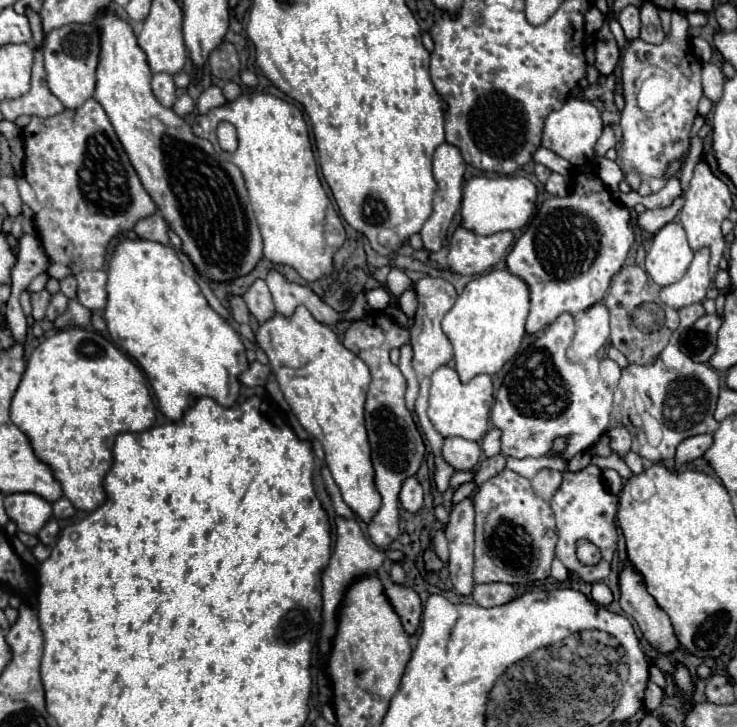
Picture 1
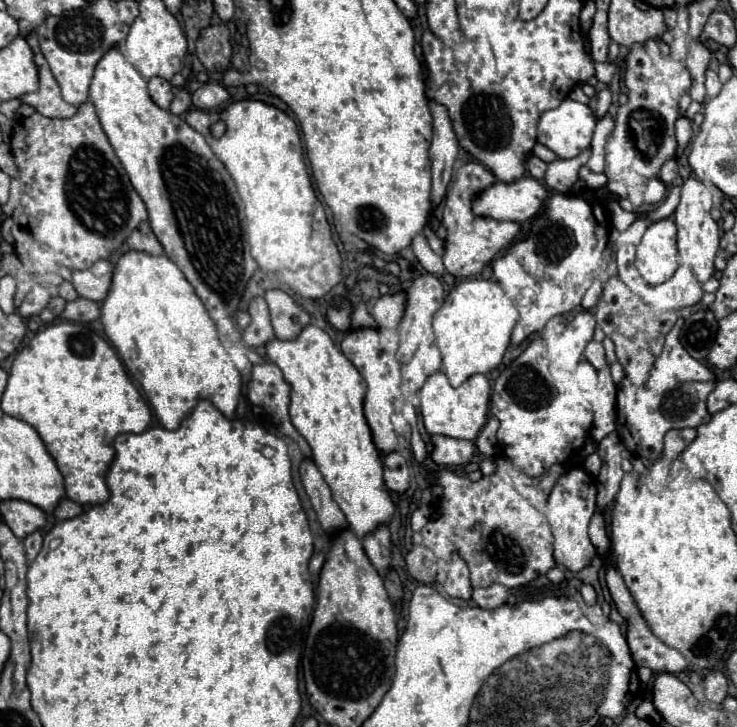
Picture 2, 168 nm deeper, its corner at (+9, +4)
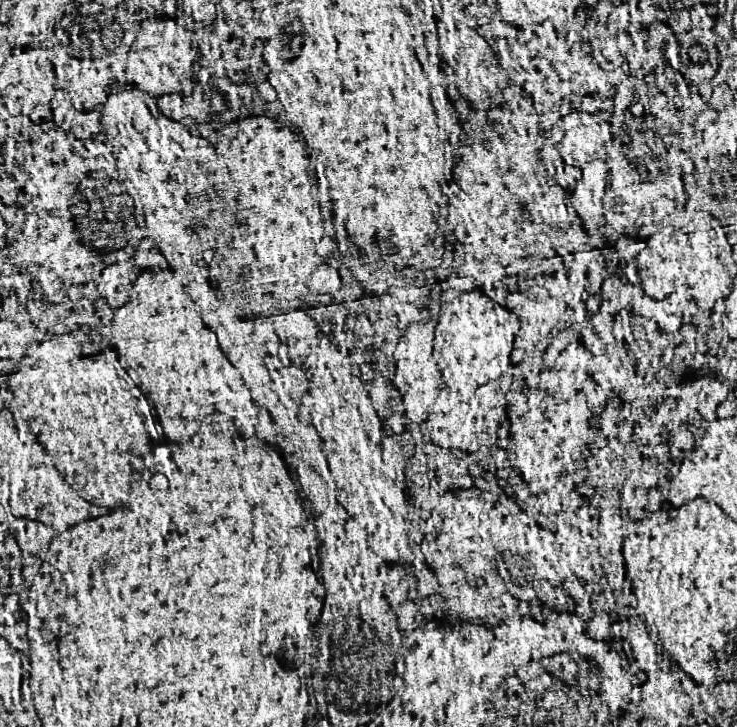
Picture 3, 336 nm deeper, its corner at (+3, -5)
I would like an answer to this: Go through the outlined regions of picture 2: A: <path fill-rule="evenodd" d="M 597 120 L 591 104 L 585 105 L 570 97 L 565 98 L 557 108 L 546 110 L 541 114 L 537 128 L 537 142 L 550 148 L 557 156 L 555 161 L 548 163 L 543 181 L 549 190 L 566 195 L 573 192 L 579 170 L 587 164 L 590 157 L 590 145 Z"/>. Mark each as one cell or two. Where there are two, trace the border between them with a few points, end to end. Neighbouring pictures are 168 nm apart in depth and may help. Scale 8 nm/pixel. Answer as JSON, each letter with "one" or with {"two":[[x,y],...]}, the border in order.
{"A":{"two":[[589,149],[587,148],[570,158],[557,157]]}}

